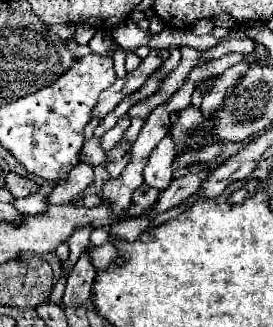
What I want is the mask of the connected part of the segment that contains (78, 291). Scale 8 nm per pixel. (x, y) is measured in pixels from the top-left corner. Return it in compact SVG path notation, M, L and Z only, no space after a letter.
M84 252L78 258L78 262L74 264L72 272L68 274L68 284L66 284L62 304L64 306L82 306L90 298L94 276L96 276L96 268L92 264L92 258L88 256L88 252Z

